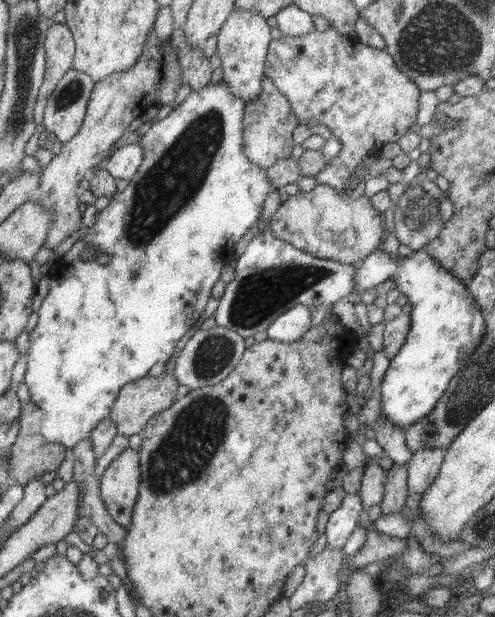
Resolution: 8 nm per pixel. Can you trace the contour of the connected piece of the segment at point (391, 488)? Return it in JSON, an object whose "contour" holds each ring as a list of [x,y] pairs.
{"contour":[[[393,464],[386,471],[386,484],[384,484],[384,499],[380,502],[382,516],[402,513],[406,506],[408,492],[406,492],[407,466]]]}

